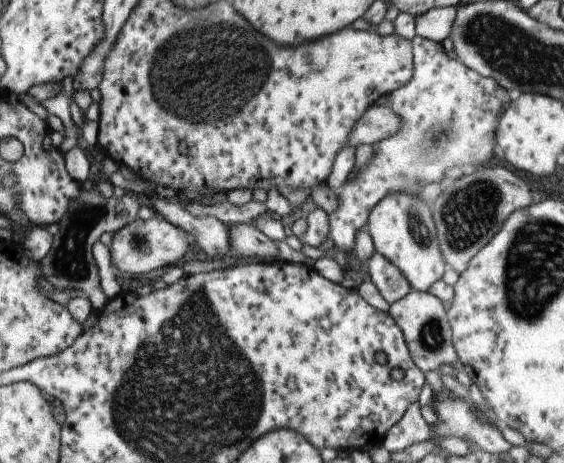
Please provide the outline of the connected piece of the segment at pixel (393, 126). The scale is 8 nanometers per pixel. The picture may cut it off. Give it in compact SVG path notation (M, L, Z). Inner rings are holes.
M375 104L359 119L349 144L375 145L395 136L403 124L404 118L400 114L395 114L391 107L378 107Z

